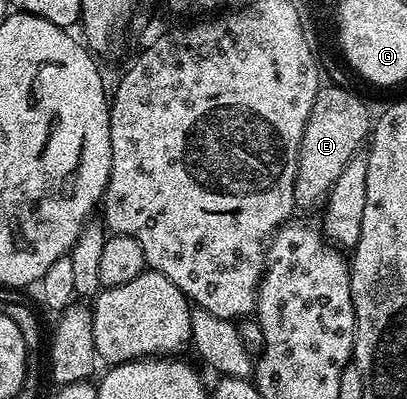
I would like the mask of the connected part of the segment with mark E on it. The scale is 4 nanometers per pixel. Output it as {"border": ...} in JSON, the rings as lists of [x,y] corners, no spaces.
{"border":[[[322,87],[311,106],[299,146],[294,205],[298,209],[324,205],[325,197],[329,195],[331,186],[335,186],[339,174],[343,174],[347,162],[351,162],[355,153],[362,151],[370,136],[371,116],[369,120],[368,106],[345,88]]]}

